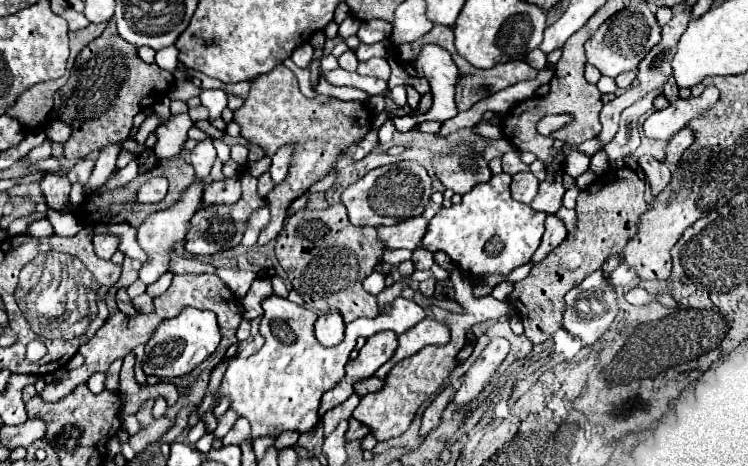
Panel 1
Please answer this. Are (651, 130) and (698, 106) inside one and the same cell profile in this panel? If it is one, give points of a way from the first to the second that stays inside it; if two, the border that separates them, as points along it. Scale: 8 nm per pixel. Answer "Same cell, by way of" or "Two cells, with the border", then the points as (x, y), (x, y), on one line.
Same cell, by way of (674, 121)

